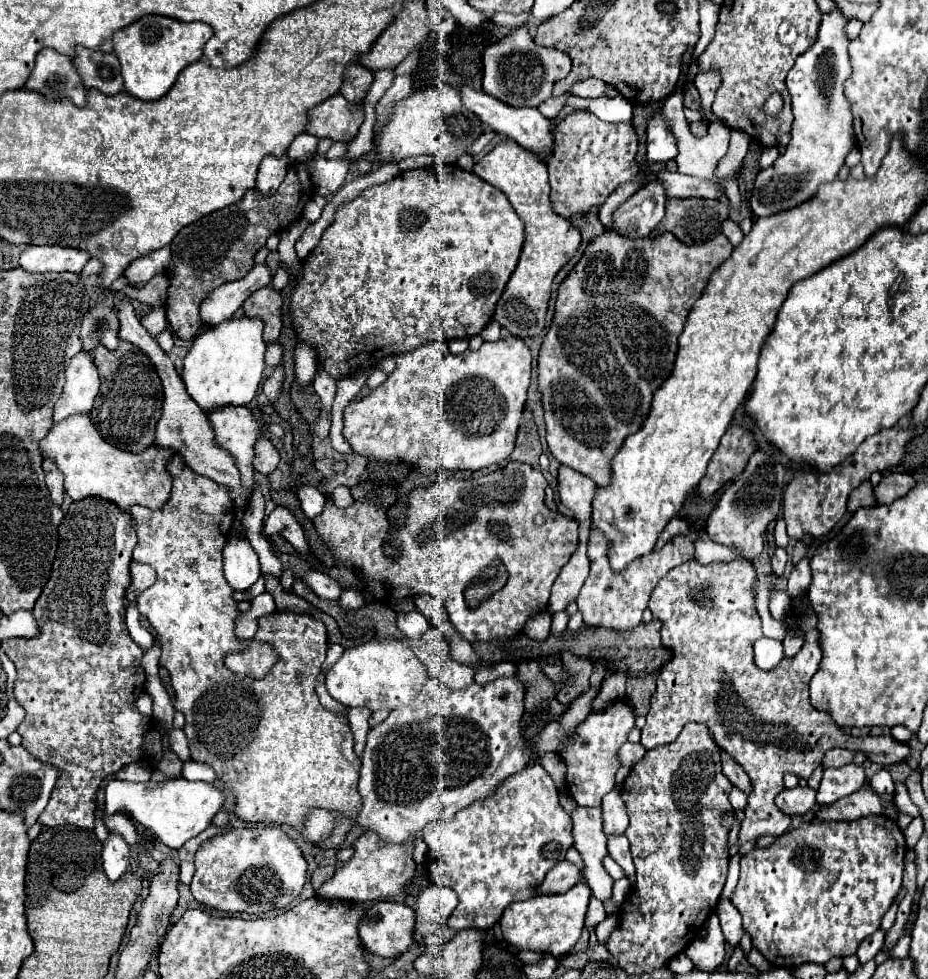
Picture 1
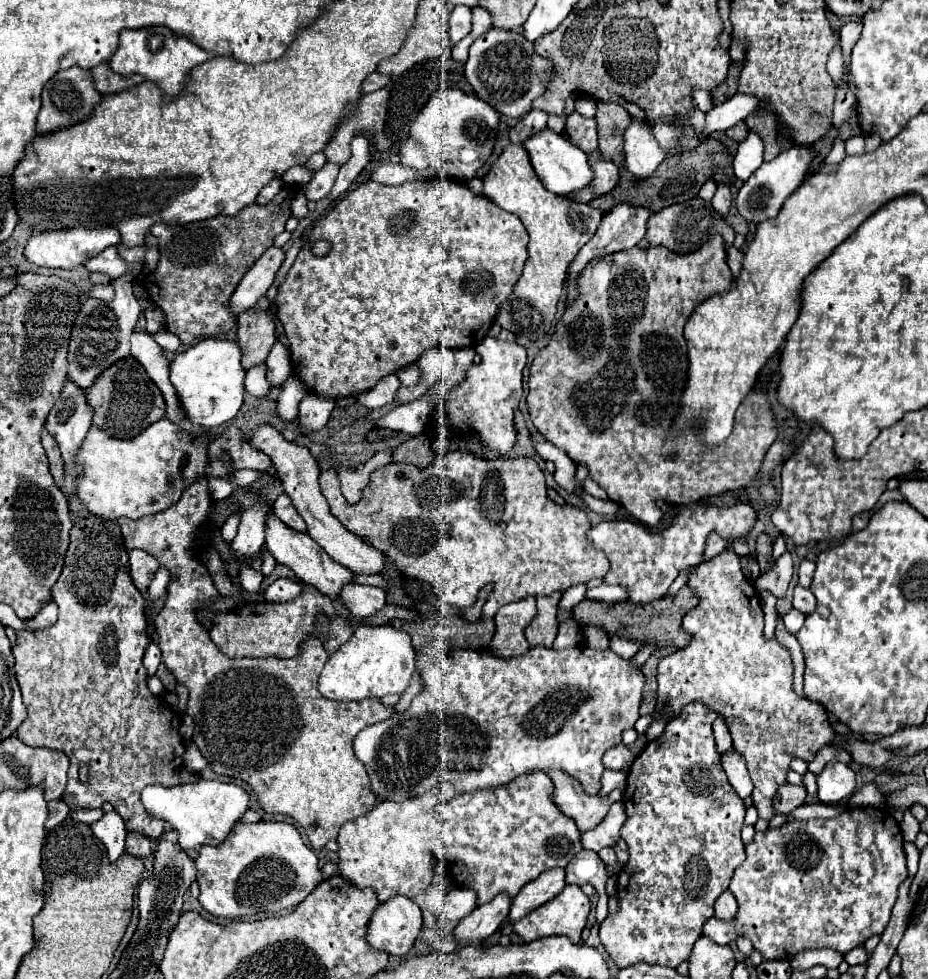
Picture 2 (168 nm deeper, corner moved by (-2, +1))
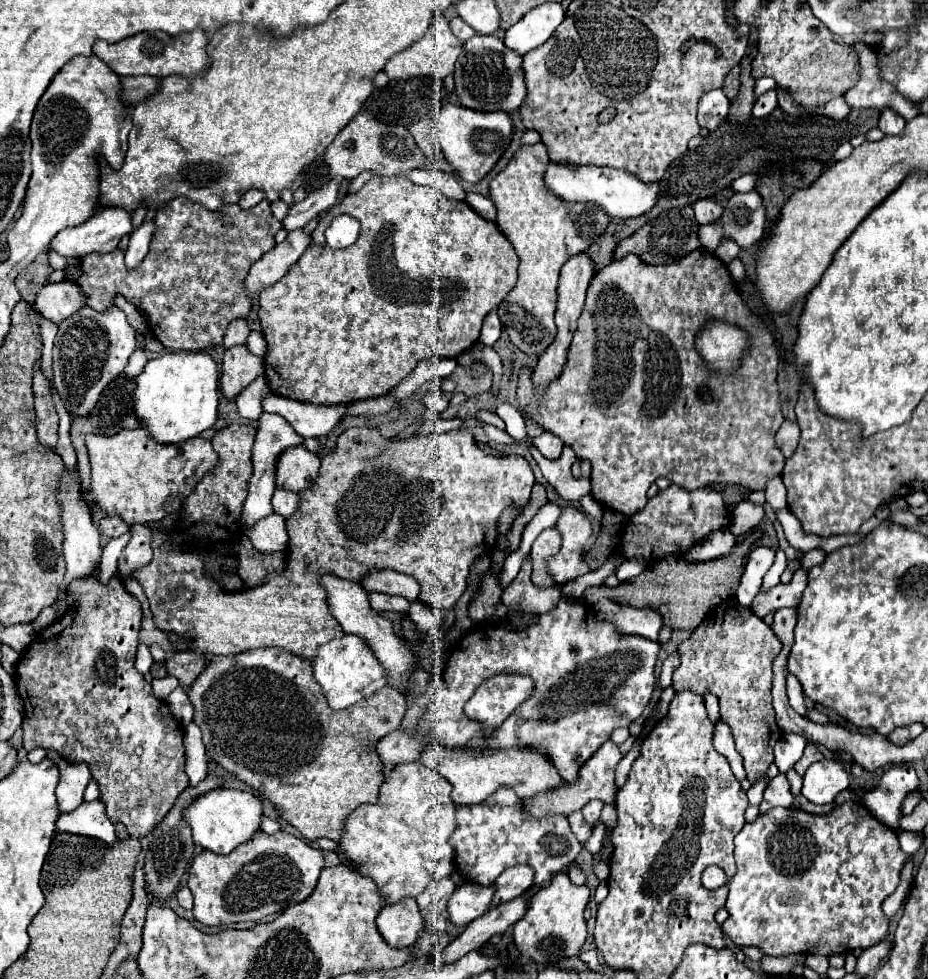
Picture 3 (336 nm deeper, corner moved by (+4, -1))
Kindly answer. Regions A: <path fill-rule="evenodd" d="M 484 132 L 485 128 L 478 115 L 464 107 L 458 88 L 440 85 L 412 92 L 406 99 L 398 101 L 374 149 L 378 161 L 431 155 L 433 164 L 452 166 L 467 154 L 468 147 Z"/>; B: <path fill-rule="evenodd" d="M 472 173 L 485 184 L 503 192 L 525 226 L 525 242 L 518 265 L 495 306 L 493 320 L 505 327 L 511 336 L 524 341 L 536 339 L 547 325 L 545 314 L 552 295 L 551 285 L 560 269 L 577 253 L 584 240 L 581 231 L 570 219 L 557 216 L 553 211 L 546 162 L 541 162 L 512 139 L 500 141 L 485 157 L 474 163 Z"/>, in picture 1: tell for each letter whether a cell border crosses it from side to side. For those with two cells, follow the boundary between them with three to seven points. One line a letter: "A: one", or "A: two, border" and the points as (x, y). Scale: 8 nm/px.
A: one
B: one

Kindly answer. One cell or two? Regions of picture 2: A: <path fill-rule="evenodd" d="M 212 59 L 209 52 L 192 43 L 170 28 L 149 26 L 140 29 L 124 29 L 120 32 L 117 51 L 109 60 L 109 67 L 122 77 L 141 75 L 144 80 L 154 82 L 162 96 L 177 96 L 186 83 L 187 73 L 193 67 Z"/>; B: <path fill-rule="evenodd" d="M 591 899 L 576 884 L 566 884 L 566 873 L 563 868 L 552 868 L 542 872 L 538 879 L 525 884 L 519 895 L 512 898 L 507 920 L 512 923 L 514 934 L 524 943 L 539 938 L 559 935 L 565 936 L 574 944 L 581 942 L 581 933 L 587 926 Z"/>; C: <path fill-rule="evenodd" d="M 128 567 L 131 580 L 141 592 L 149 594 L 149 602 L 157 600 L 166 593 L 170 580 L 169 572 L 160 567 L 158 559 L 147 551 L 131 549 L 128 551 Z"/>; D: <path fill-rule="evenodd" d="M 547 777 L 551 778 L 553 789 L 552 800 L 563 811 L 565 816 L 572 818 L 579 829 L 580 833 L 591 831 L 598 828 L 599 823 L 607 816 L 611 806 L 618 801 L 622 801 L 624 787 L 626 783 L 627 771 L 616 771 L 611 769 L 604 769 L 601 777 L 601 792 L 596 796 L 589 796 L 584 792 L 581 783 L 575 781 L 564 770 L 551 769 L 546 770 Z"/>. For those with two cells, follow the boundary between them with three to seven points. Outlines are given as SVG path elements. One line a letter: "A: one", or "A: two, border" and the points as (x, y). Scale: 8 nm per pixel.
A: one
B: two, border (566, 884), (552, 898), (531, 909), (512, 923)
C: two, border (159, 566), (148, 585), (147, 592)
D: two, border (624, 785), (622, 784), (604, 796), (597, 795)

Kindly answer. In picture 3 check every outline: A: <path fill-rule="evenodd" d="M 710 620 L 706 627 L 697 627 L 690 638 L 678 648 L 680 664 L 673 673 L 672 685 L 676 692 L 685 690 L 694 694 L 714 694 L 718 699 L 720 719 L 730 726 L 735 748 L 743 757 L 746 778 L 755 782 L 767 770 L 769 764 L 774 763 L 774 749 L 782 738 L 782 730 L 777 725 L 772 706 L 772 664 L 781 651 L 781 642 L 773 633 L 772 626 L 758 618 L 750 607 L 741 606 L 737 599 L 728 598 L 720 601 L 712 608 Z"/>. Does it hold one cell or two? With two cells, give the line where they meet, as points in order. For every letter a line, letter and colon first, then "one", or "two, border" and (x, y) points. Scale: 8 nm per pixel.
A: one

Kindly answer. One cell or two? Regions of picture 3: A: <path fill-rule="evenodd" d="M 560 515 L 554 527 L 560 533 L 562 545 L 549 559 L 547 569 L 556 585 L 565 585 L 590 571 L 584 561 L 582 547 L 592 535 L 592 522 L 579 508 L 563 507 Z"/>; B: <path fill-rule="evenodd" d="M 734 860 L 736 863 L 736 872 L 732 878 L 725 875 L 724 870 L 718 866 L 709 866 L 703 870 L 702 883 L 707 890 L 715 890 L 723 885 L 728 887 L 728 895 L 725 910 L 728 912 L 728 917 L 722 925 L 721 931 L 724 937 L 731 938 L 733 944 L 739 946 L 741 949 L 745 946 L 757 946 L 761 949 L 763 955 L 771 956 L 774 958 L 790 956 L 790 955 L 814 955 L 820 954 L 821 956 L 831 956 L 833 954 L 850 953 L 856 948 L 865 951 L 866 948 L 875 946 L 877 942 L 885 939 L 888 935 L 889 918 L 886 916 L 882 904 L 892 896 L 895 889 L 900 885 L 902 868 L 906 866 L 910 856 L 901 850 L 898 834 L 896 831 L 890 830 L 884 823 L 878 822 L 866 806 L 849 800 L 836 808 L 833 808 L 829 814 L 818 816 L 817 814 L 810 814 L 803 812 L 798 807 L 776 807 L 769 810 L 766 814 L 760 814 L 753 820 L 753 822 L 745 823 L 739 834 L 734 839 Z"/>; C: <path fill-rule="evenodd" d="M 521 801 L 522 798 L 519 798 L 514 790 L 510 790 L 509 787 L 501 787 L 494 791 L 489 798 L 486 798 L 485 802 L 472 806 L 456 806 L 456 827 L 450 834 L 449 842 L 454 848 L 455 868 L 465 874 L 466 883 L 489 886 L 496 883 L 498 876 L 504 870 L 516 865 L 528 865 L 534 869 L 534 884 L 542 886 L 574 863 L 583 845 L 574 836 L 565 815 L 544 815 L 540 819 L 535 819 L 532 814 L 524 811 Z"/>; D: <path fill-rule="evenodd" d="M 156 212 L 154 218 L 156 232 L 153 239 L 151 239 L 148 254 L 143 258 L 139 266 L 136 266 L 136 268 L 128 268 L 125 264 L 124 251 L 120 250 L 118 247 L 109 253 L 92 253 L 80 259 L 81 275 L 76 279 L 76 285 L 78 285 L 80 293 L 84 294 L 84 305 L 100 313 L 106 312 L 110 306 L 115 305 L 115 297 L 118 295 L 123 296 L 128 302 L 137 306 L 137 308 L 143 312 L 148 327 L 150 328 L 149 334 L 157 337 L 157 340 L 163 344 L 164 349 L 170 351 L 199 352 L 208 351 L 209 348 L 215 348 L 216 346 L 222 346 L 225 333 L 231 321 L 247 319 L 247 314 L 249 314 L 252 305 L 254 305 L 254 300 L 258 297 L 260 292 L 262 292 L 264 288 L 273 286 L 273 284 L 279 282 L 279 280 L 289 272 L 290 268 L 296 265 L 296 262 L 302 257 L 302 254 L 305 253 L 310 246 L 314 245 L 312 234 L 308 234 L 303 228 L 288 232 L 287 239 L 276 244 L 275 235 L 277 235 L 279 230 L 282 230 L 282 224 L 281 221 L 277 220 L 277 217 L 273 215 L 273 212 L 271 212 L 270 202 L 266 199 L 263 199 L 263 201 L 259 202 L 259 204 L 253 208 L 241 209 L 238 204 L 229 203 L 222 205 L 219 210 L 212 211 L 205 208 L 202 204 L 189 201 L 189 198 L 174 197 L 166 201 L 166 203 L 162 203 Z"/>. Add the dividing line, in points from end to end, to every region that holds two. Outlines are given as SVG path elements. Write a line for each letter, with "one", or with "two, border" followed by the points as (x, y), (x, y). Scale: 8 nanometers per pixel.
A: one
B: one
C: one
D: two, border (276, 244), (248, 270), (244, 278), (245, 289), (253, 300)

